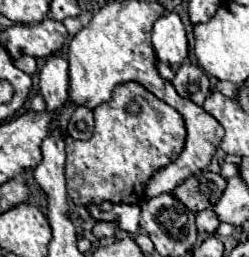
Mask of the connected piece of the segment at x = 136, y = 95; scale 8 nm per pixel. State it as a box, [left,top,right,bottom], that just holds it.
[65,82,185,204]

